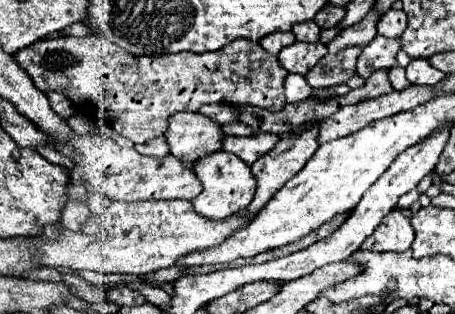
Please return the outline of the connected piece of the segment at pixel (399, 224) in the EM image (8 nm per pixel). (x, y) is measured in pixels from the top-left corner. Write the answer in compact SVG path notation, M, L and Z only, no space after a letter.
M393 208L361 248L371 252L405 252L411 248L413 240L415 230L411 220L399 208Z

